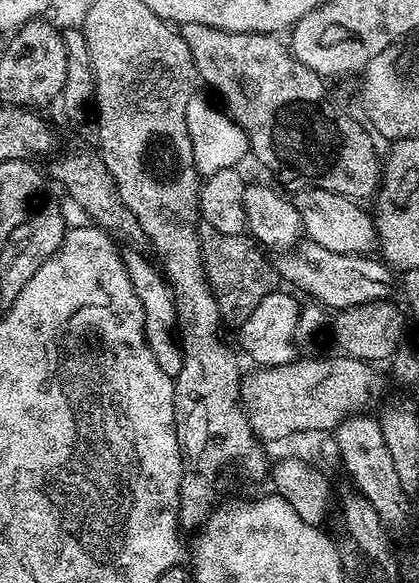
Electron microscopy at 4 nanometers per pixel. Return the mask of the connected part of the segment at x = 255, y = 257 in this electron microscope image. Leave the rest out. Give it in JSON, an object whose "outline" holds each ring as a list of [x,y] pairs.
{"outline":[[[206,221],[198,224],[197,234],[205,264],[205,277],[209,280],[221,320],[226,326],[239,327],[251,315],[251,311],[259,307],[259,302],[278,288],[277,266],[264,257],[262,246],[248,236],[239,233],[223,235],[223,231],[215,231],[215,227]]]}

